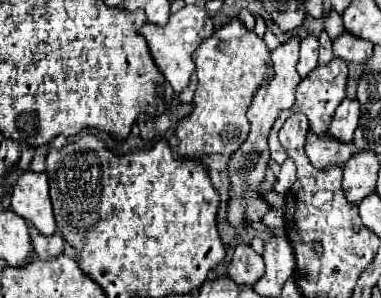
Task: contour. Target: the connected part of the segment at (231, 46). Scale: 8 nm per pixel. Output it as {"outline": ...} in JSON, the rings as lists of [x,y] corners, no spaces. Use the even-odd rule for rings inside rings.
{"outline":[[[232,18],[228,24],[214,30],[214,34],[196,48],[194,62],[198,74],[194,110],[176,126],[176,136],[180,140],[176,152],[182,158],[232,154],[248,136],[246,110],[256,88],[272,76],[270,50],[262,38],[248,30],[240,20]]]}

